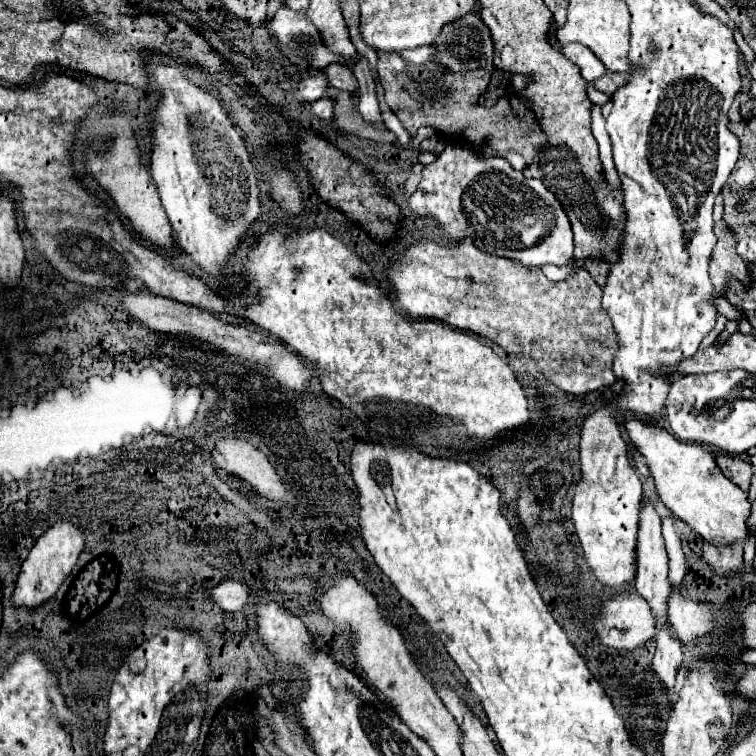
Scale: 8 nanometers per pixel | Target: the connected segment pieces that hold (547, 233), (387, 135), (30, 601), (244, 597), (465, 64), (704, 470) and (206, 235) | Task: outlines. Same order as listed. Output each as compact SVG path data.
M448 144L440 152L438 160L422 170L422 182L418 190L408 200L410 210L418 218L434 218L442 224L450 238L472 238L476 248L522 262L524 266L544 266L556 264L566 266L574 260L574 238L566 212L560 208L556 196L546 190L540 180L524 178L516 172L504 158L478 158L472 150L458 144Z
M328 88L328 94L334 98L334 122L340 130L348 132L348 134L356 134L356 136L362 136L362 138L374 138L378 142L384 142L384 144L392 144L396 142L396 134L392 134L390 130L380 130L380 128L374 128L370 126L360 110L354 108L352 104L352 96L350 92L342 92L342 90L336 90L336 88Z
M56 522L52 524L34 544L34 548L30 550L28 558L22 564L22 572L18 576L16 582L16 590L14 590L14 604L16 606L40 606L44 604L50 596L56 594L56 590L60 588L60 584L66 580L66 576L72 572L82 548L86 544L86 536L82 532L82 528L70 524L70 522Z
M224 580L222 584L218 584L212 590L212 600L218 602L218 606L226 612L236 612L242 610L246 604L250 604L250 596L256 590L244 582L236 582L236 580Z
M468 14L462 20L442 28L436 38L436 46L440 48L438 60L452 72L494 68L494 44L486 24L480 20L480 14Z
M628 416L626 422L628 438L636 444L640 454L646 458L646 466L656 482L656 490L666 508L674 512L676 518L686 522L710 544L734 544L748 540L746 518L750 514L750 504L746 492L736 488L718 468L714 456L706 452L700 444L684 444L676 440L668 430L648 424L642 418Z
M156 66L154 80L160 88L162 100L154 108L156 126L152 130L152 182L158 188L162 206L174 228L176 240L192 256L202 270L220 276L228 258L234 254L242 234L248 234L250 224L260 216L258 202L258 178L250 162L250 154L244 146L240 132L236 130L232 118L222 110L216 96L194 86L182 76L176 66Z

